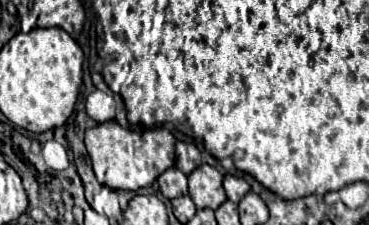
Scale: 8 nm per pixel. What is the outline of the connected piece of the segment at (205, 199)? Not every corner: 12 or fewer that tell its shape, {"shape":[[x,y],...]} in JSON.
{"shape":[[211,165],[189,175],[189,197],[197,209],[227,201],[223,175]]}

